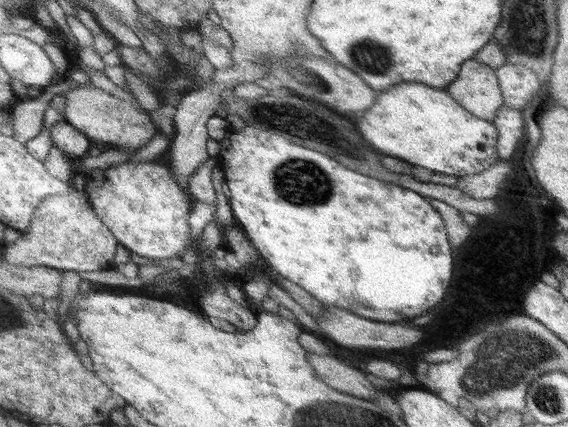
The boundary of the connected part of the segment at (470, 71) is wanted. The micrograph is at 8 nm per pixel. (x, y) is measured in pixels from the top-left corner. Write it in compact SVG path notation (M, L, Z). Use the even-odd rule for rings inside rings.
M478 59L471 60L464 65L458 80L446 91L473 115L495 123L506 104L497 71Z

